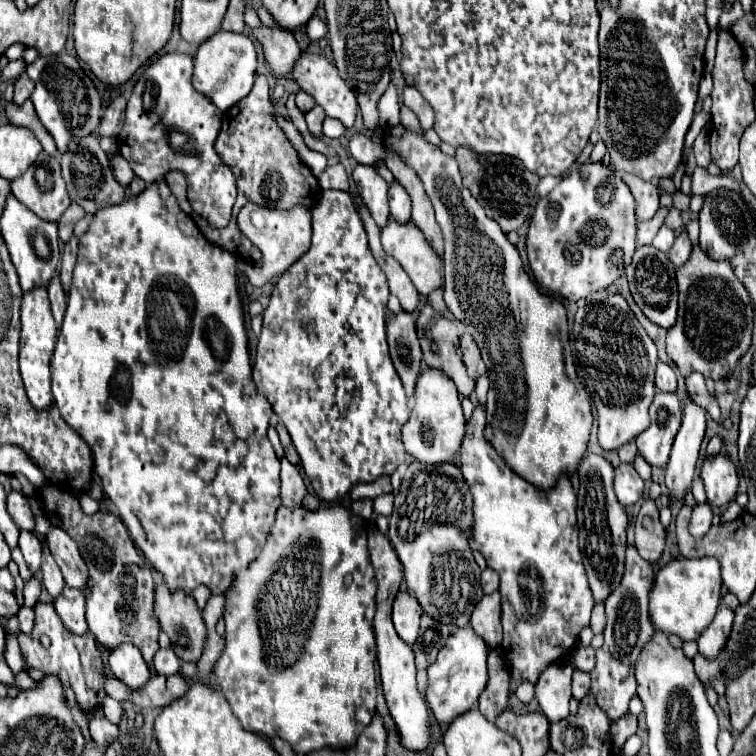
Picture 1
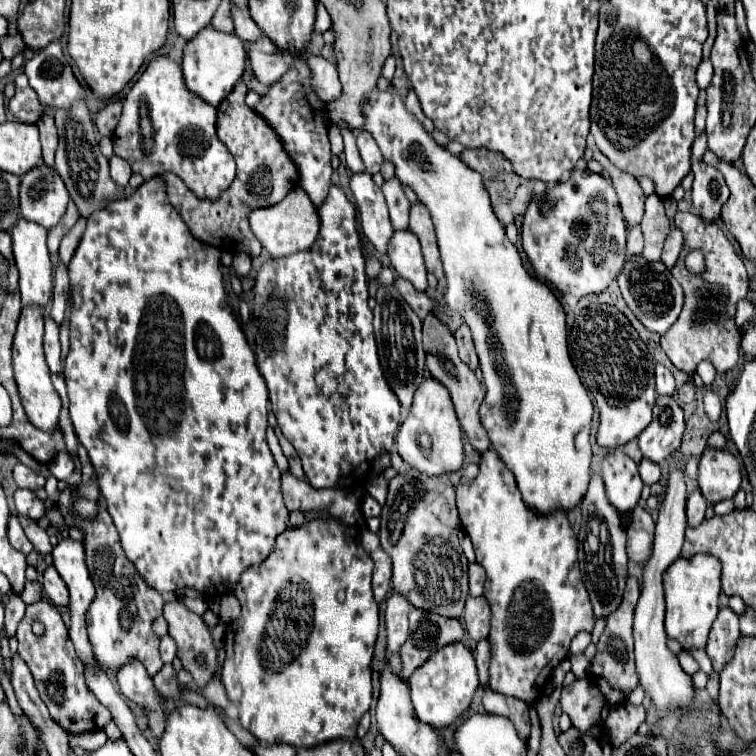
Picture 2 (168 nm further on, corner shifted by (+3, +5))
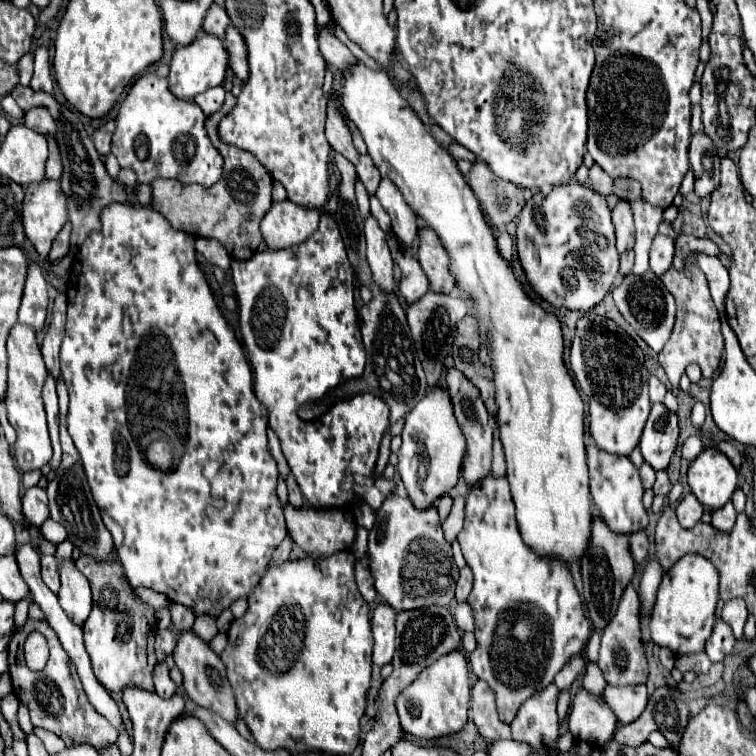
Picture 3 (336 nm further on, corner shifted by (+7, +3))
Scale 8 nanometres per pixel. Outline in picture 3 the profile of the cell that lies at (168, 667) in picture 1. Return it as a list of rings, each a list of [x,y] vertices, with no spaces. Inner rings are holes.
[[[159,629],[157,631],[157,635],[155,635],[155,651],[157,651],[159,663],[163,663],[173,653],[175,639],[177,639],[175,633],[169,631],[169,629]]]

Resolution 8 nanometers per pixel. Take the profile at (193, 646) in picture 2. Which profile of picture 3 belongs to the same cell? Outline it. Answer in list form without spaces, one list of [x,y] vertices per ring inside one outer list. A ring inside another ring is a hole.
[[[193,629],[189,631],[179,631],[177,633],[177,645],[173,651],[173,659],[179,667],[179,671],[183,673],[183,687],[185,693],[201,707],[207,707],[211,711],[215,711],[219,717],[223,717],[225,721],[233,723],[237,719],[237,707],[235,707],[235,697],[233,697],[233,689],[227,681],[225,675],[225,665],[221,663],[221,659],[211,651],[211,647],[195,635]]]

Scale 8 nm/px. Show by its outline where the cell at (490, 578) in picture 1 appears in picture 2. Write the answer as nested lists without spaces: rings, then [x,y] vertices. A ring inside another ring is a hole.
[[[469,563],[469,595],[479,597],[485,585],[485,569],[479,563]]]

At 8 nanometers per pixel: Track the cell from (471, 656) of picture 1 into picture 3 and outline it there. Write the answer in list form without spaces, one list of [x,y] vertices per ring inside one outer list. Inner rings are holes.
[[[451,651],[443,655],[433,665],[425,667],[417,679],[405,687],[405,691],[397,699],[399,721],[405,733],[415,737],[433,739],[449,733],[457,733],[467,723],[469,713],[469,699],[471,699],[471,685],[469,685],[469,669],[467,659],[461,651]]]

